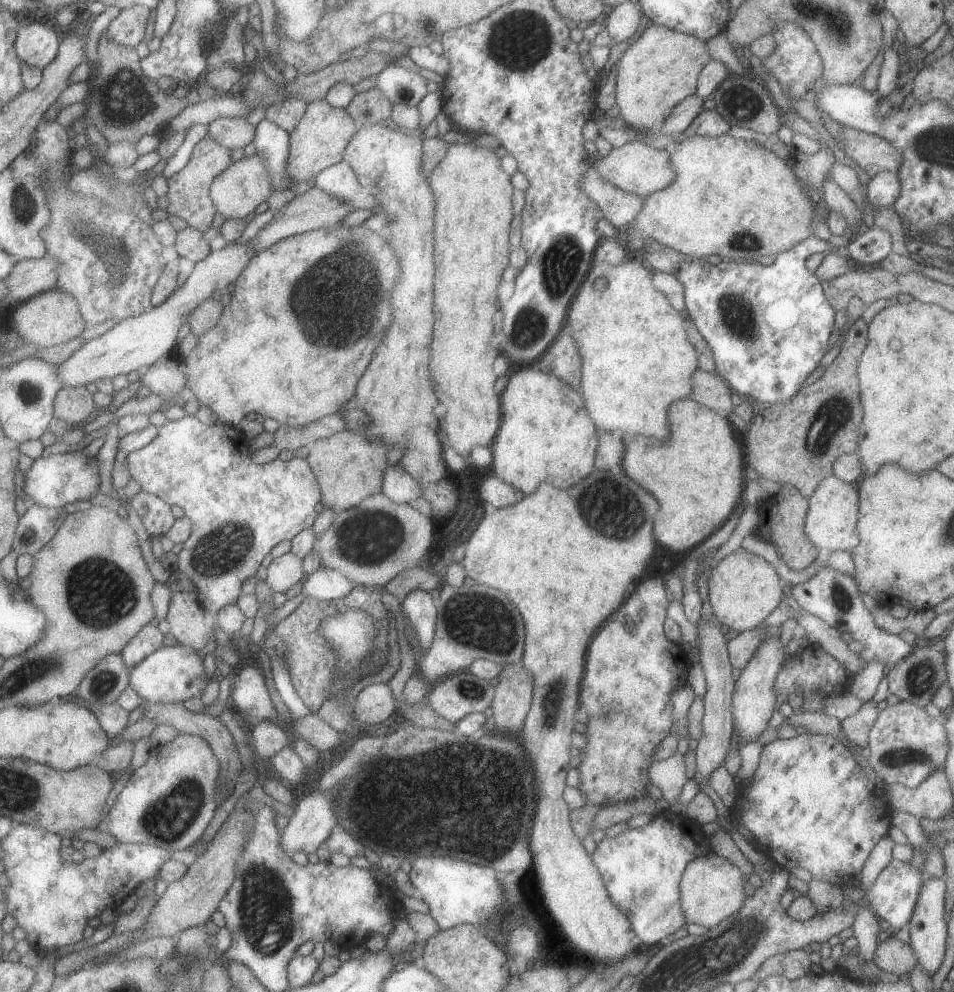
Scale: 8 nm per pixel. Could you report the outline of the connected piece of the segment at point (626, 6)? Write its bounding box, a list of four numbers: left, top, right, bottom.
[604,1,643,45]

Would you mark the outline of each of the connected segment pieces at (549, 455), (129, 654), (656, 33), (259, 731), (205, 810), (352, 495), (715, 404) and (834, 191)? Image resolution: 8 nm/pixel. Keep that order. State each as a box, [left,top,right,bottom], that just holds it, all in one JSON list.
[[482,368,598,509],[122,622,166,669],[615,24,710,130],[252,721,290,761],[107,733,222,853],[308,428,391,513],[691,370,735,415],[822,169,864,225]]

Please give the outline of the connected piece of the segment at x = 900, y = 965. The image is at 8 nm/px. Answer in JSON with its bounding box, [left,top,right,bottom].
[873,936,917,974]

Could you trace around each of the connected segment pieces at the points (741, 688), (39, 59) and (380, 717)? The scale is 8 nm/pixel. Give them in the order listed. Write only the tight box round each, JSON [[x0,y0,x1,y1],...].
[[731,635,786,744],[17,20,63,69],[356,682,399,724]]

